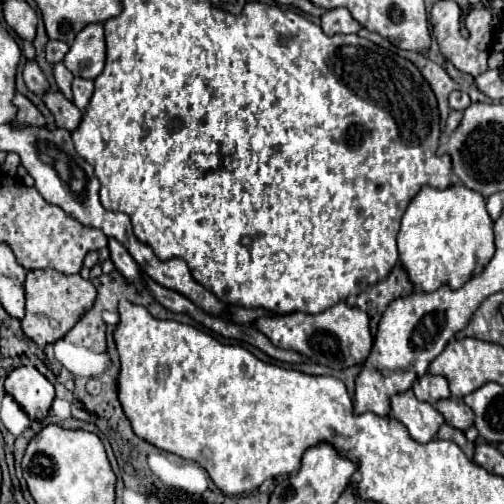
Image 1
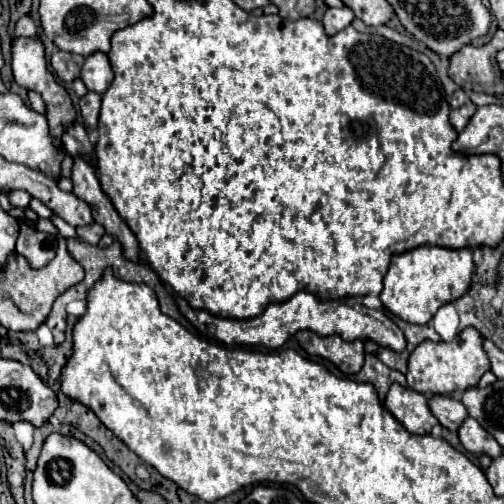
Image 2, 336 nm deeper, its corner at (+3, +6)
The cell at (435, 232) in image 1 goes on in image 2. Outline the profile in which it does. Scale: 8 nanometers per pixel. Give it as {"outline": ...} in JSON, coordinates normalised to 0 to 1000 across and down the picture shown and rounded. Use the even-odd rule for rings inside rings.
{"outline":[[[827,488],[812,500],[780,504],[772,540],[764,548],[764,571],[756,579],[760,607],[815,643],[843,643],[887,599],[919,587],[938,552],[938,492],[871,492]]]}

